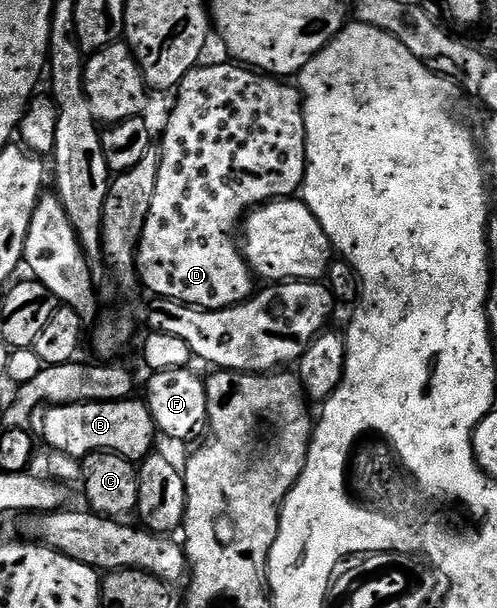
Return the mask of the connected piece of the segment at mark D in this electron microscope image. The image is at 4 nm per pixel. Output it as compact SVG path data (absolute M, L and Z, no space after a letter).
M236 63L228 65L201 64L192 69L182 79L175 94L176 106L168 117L168 126L164 129L164 138L159 138L160 166L158 167L158 187L154 187L154 199L150 202L150 215L146 215L146 227L142 231L140 246L136 252L136 276L141 286L149 289L152 297L164 297L167 301L180 301L194 309L225 309L241 305L254 292L254 274L248 260L244 258L241 246L232 238L232 232L241 228L246 214L269 201L292 199L303 190L306 175L306 123L304 107L299 88L284 79L277 79Z

